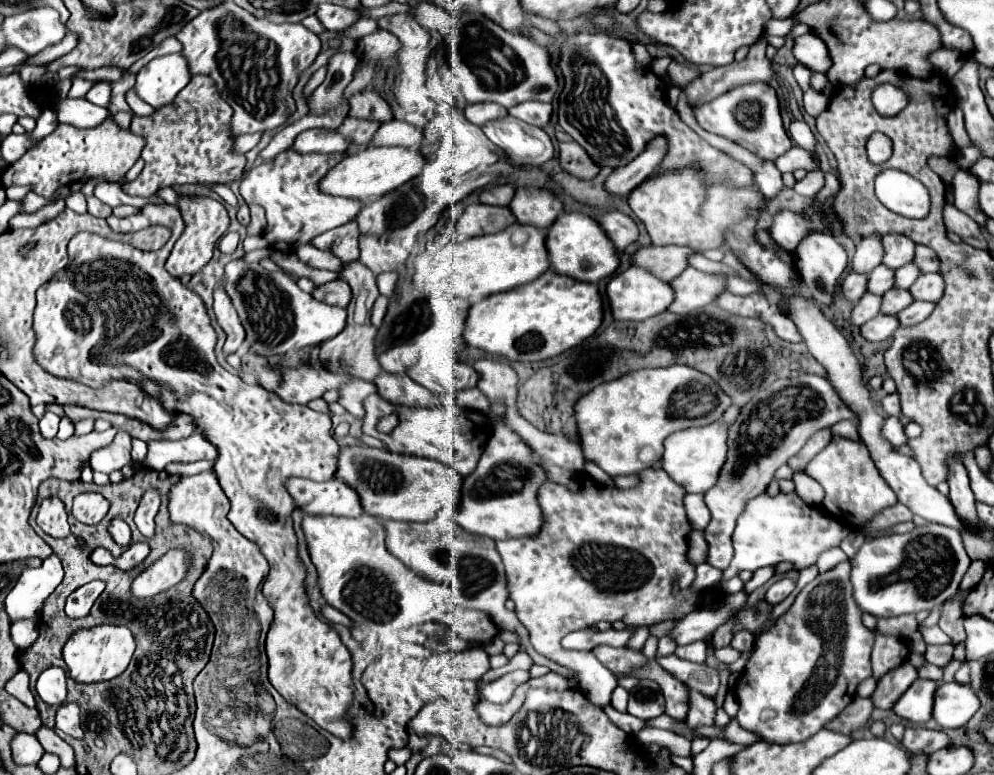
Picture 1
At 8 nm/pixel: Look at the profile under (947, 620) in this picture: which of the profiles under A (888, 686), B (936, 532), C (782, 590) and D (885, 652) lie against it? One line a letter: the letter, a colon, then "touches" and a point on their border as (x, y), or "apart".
A: apart
B: touches (951, 597)
C: apart
D: apart

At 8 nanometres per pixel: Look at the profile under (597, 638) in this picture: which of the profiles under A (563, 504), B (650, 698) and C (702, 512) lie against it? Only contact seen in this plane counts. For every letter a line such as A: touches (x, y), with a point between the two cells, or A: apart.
A: touches (574, 649)
B: apart
C: apart

